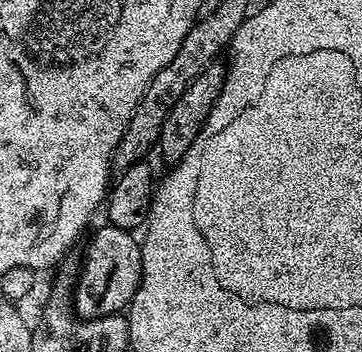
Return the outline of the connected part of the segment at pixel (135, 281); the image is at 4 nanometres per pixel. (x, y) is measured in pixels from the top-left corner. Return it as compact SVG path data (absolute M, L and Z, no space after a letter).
M104 227L90 238L75 280L75 312L82 321L124 313L141 285L143 258L138 237L122 228Z

